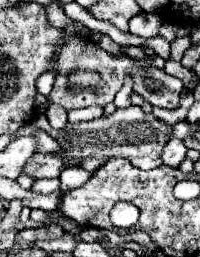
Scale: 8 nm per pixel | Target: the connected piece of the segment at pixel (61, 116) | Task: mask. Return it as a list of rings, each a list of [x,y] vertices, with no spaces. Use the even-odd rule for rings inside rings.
[[[50,104],[50,106],[48,106],[46,118],[48,118],[48,122],[50,122],[52,128],[62,128],[62,126],[68,122],[66,110],[64,110],[62,106],[56,106],[56,104]]]

